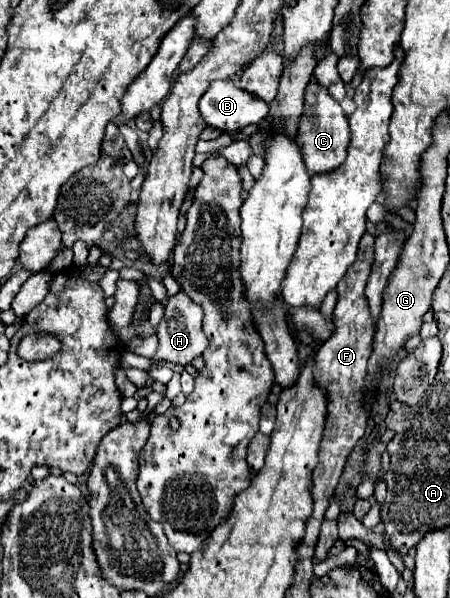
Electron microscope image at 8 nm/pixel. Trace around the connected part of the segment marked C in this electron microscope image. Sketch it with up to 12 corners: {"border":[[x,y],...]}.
{"border":[[315,80],[305,90],[297,142],[309,172],[337,168],[349,122]]}

